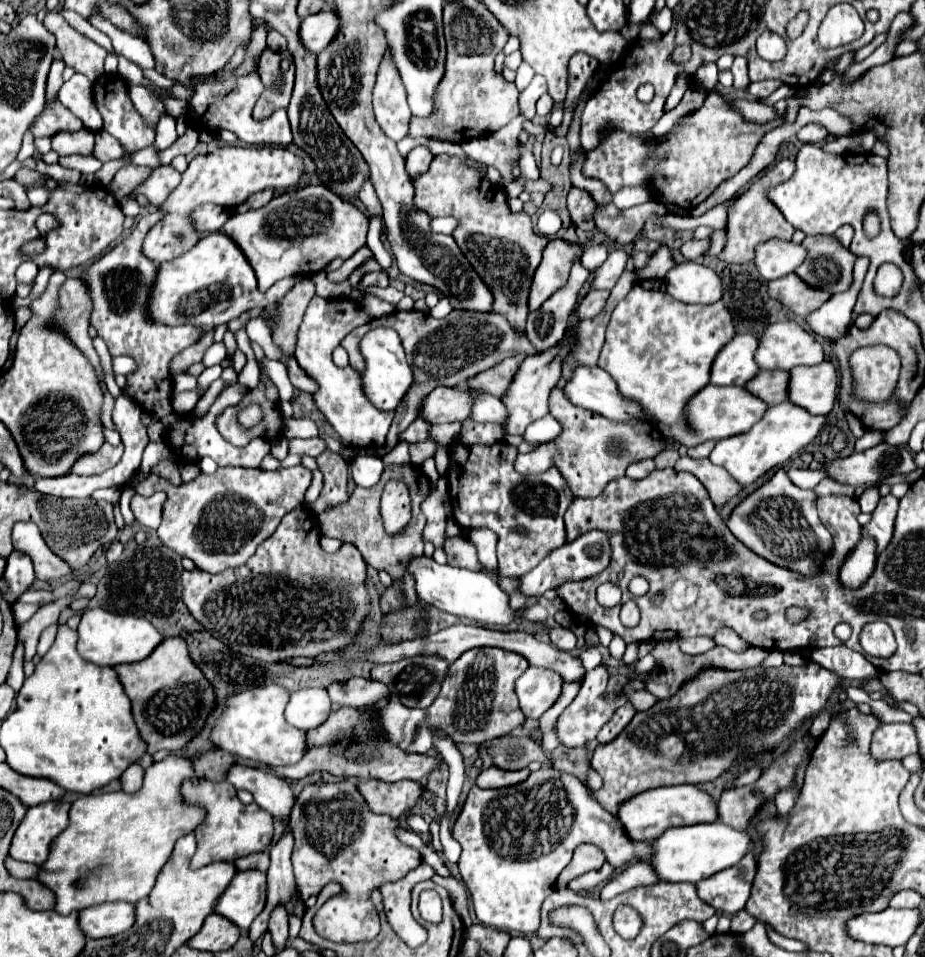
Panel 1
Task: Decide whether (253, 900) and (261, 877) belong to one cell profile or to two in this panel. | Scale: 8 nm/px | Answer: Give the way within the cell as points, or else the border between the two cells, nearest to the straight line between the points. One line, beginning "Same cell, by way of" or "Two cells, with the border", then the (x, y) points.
Same cell, by way of (254, 887)

